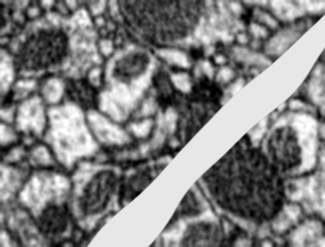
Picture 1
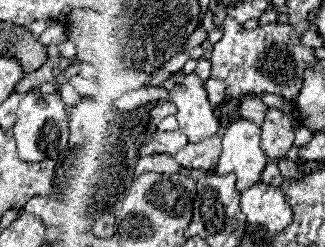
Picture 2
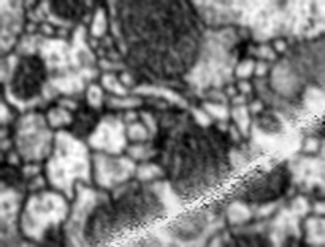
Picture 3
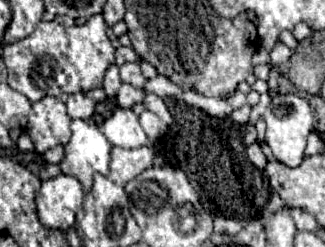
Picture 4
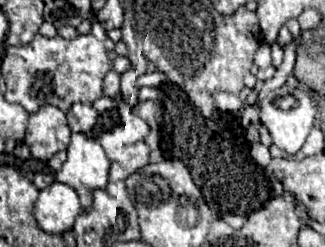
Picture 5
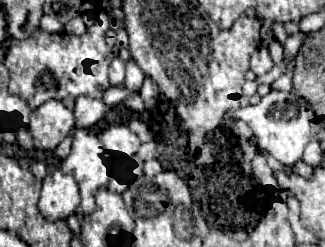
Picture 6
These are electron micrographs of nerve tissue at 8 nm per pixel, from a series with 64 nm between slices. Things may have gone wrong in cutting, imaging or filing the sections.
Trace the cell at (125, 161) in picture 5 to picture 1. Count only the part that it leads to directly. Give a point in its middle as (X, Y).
(112, 136)

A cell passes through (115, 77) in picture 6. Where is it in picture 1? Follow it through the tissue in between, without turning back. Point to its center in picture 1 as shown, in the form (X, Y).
(95, 75)

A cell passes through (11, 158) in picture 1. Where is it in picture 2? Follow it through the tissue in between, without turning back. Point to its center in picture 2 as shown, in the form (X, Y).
(286, 169)

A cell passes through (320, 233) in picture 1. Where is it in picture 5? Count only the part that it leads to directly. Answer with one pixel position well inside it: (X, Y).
(316, 246)

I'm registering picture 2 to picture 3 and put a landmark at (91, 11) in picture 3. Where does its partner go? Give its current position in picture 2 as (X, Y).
(216, 5)

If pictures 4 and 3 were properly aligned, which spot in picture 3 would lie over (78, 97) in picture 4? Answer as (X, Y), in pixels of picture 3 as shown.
(62, 109)

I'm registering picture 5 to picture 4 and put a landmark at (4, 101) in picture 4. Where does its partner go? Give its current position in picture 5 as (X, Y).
(2, 110)

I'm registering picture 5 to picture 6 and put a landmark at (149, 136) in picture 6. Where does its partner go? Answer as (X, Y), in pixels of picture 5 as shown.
(151, 127)

